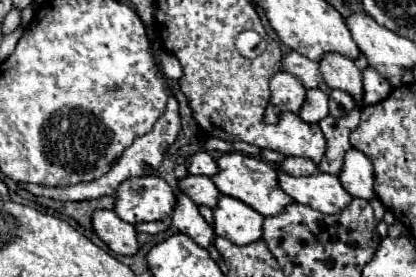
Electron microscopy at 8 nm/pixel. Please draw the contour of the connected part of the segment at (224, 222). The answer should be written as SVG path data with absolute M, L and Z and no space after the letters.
M221 196L217 208L213 210L213 218L215 218L215 226L213 226L215 234L227 238L237 246L257 242L263 238L265 218L237 198Z

